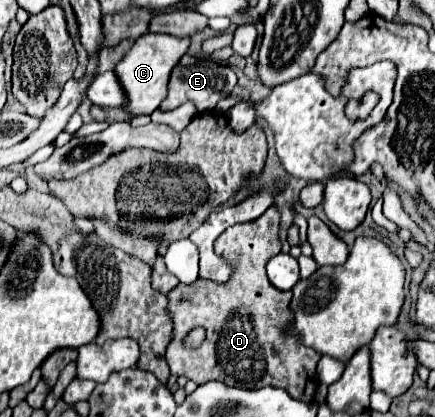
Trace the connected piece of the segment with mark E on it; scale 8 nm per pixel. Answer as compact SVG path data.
M184 54L180 58L180 62L174 66L172 74L170 74L168 94L166 94L164 102L160 104L160 110L174 110L174 108L178 108L184 102L192 102L198 112L214 110L214 106L218 104L218 100L222 100L222 98L226 98L226 96L232 94L234 86L236 86L236 74L232 72L230 66L218 64L214 60L194 58L190 54Z

